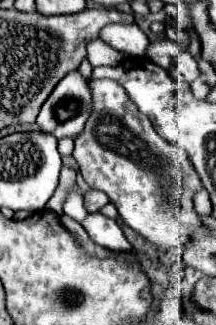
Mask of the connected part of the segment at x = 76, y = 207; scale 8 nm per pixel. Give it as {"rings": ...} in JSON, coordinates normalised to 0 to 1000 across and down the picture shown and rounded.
{"rings":[[[347,575],[347,582],[319,594],[292,649],[301,649],[301,662],[338,668],[356,686],[384,686],[384,680],[403,674],[412,655],[403,655],[403,643],[384,637],[384,606],[375,606],[375,594],[366,594],[366,575]]]}

